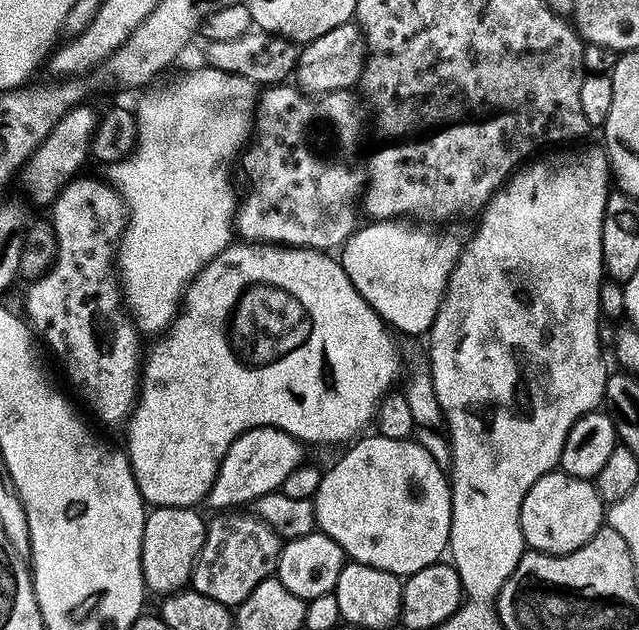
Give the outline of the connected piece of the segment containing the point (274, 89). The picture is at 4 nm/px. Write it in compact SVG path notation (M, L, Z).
M295 84L269 86L258 95L253 137L241 158L247 173L247 195L244 198L242 195L233 219L242 241L303 246L324 252L338 251L347 243L361 222L361 195L365 185L365 166L361 158L359 162L364 107L353 95L351 90L305 94Z

